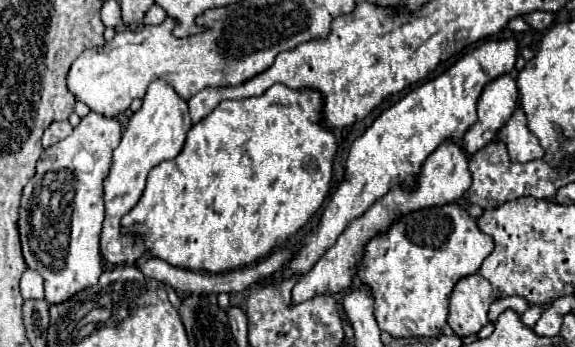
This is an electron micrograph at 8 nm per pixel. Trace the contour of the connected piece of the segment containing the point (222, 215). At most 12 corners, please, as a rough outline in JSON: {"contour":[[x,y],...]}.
{"contour":[[310,87],[220,101],[122,219],[150,255],[256,263],[328,195]]}

